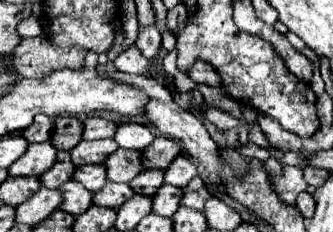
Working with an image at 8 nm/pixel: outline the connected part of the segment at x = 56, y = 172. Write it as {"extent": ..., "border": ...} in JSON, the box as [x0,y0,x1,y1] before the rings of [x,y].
{"extent":[40,151,74,189],"border":[[[58,151],[56,155],[56,163],[44,173],[40,175],[40,183],[48,189],[58,189],[62,183],[70,181],[72,179],[72,171],[74,171],[74,165],[70,163],[70,153],[66,151]]]}

